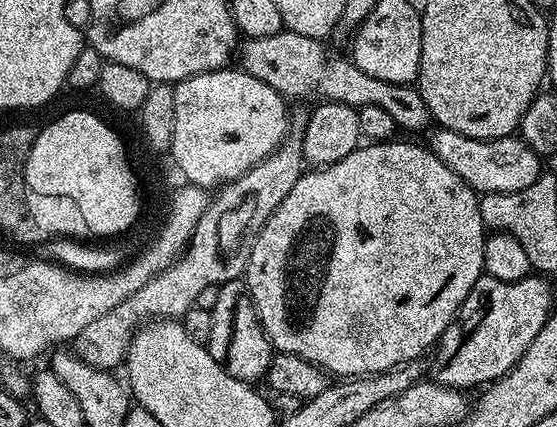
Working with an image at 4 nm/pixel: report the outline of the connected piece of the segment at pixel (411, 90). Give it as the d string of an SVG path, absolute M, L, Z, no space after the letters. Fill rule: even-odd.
M283 29L272 37L246 39L239 46L238 62L240 61L241 70L264 81L280 92L283 98L318 96L316 98L322 101L357 108L380 105L391 114L393 123L399 130L420 131L429 128L432 121L430 111L415 86L369 77L351 58L332 57L323 45L319 38L314 39Z

